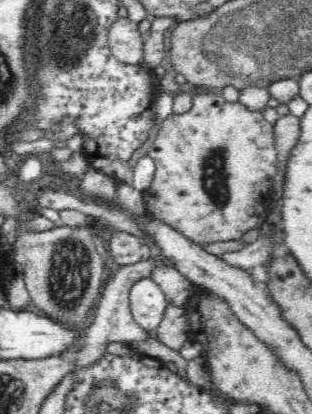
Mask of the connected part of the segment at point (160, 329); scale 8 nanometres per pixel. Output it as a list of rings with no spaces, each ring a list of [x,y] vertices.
[[[170,297],[162,312],[161,322],[156,329],[156,336],[169,349],[180,351],[188,339],[189,321],[186,310],[178,307]]]

